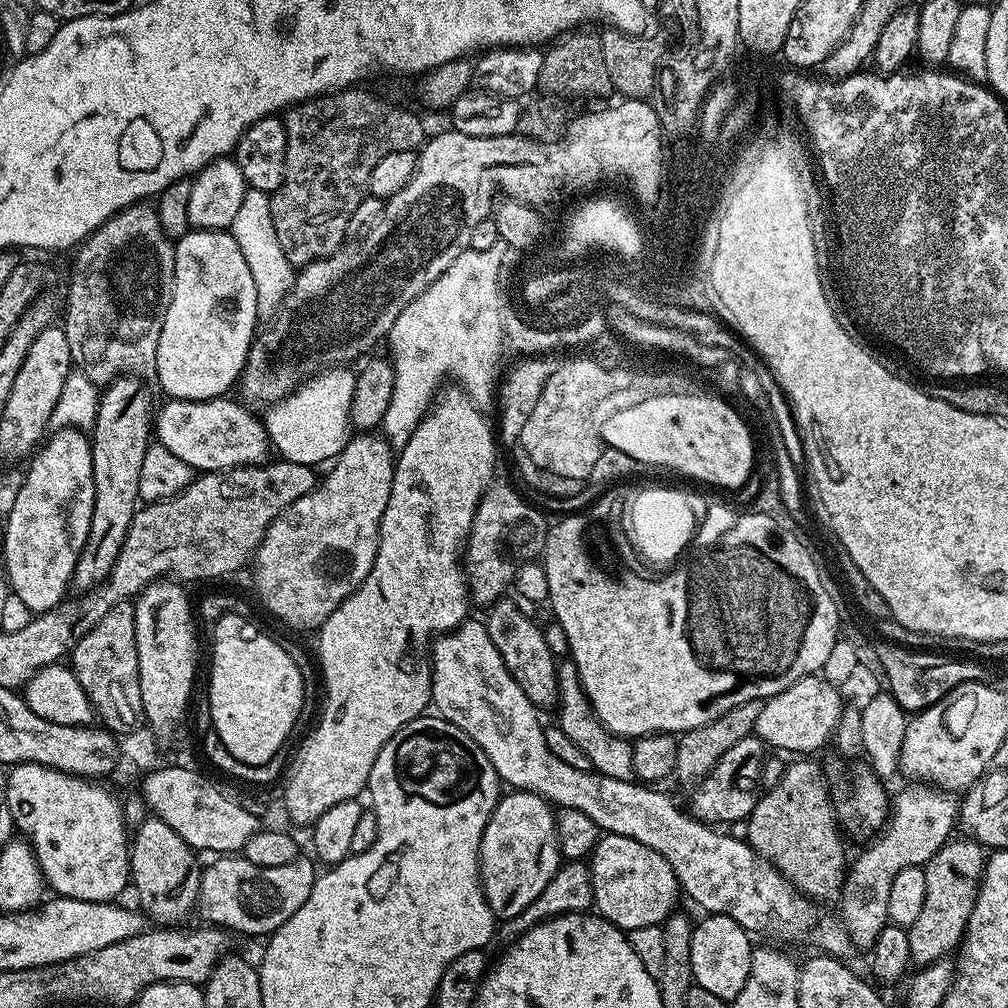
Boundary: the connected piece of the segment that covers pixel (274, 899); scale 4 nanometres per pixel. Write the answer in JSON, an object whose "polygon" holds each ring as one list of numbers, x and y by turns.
{"polygon":[[224,854,213,860,200,874,198,913,211,925,261,938,272,935,297,912,314,890,318,875,311,859,297,858,282,866,258,866,240,854]]}

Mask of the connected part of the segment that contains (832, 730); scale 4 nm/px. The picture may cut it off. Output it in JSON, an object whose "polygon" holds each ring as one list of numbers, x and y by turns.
{"polygon":[[823,675,804,676,794,686,782,690,782,694,774,694,760,705,758,722,754,732,764,741,769,749,781,748,792,754,816,754,824,743,831,741,839,726,845,701,840,701,841,689,825,680]]}

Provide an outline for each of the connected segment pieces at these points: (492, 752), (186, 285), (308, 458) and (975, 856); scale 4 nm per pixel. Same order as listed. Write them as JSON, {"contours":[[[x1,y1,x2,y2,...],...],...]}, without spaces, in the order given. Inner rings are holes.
{"contours":[[[469,618,451,632,437,635,430,645,430,659,432,704,435,711,454,726,458,726,458,730,470,734,474,742,478,742,486,758,490,758,501,781,509,789,538,794,557,809,580,810,597,824,601,833,634,838,642,842,642,846,658,850,658,854,662,854,662,858,670,862,683,895,689,896,698,907,705,908,705,913,728,916,741,924,749,934,769,932,770,935,781,936,784,940,804,940,808,936,809,942,821,953,842,961,849,959,848,955,852,948,854,949,854,941,839,915,823,916,817,908,817,901,799,892,770,861,757,856,756,851,748,845,747,839,723,836,720,833,723,831,717,830,713,825,703,824,685,809,684,813,666,793,655,792,655,787,632,780,610,778,595,770,574,770,574,766,566,766,562,758,554,758,554,754,550,754,550,746,546,746,545,725,540,724,536,717,539,716,538,709,530,702,530,698,526,698,526,694,522,694,522,686,518,686,510,670,506,670,502,654,498,654,498,646,490,642,488,626,483,619]],[[189,230,182,239,175,241,174,247,176,253,174,254,174,282,172,283,172,297,170,298,170,306,166,310,166,318,162,322,162,334,158,338,158,354,156,355,156,374,154,377,155,383,160,383,160,388,165,392,165,397,174,400,215,400,217,398,223,397,232,388,232,383,239,381,241,379,242,373,244,371,244,364,248,360,248,351,252,348,253,339,258,331,258,290,254,290,254,277,250,275,250,266,246,266,246,258,242,258,242,250,238,250,238,242,234,242,231,231,225,230,223,232,201,232,199,230]],[[341,366,339,368,330,368,323,372,317,372,310,380,305,380,300,387,292,391,288,396,284,396,277,400,275,404,267,409,268,414,262,418,264,429,268,431,268,439,271,447,274,449,275,455,282,460,288,460,292,464,310,464,313,466,321,466,327,460,335,461,339,457,342,449,346,447,350,439,350,402,354,398,354,382,356,381,356,372,351,367]],[[971,838,949,839,942,845,928,863,923,865,926,874,926,899,914,926,910,926,910,958,916,966,927,966,951,957,959,949,970,914,974,910,980,879,984,876,986,849]]]}

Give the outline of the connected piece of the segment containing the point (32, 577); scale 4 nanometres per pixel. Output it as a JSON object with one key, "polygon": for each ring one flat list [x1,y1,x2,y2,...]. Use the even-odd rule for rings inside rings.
{"polygon":[[56,430,31,460,18,498,6,514,4,568,11,595,22,598,32,613,39,614,49,612,67,597,64,595,70,592,76,563,90,534,96,493,92,441,80,430]]}

